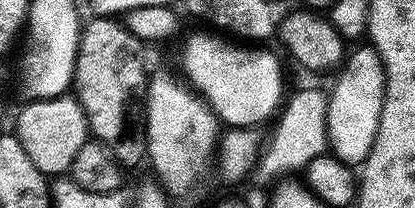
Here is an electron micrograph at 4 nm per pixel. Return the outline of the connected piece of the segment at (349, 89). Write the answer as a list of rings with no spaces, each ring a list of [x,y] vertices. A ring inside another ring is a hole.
[[[372,45],[364,46],[354,55],[352,52],[348,56],[343,70],[336,76],[337,84],[328,96],[330,108],[326,115],[332,154],[354,169],[360,168],[369,160],[369,154],[379,133],[381,114],[385,108],[385,66]],[[337,107],[349,108],[340,111]]]

